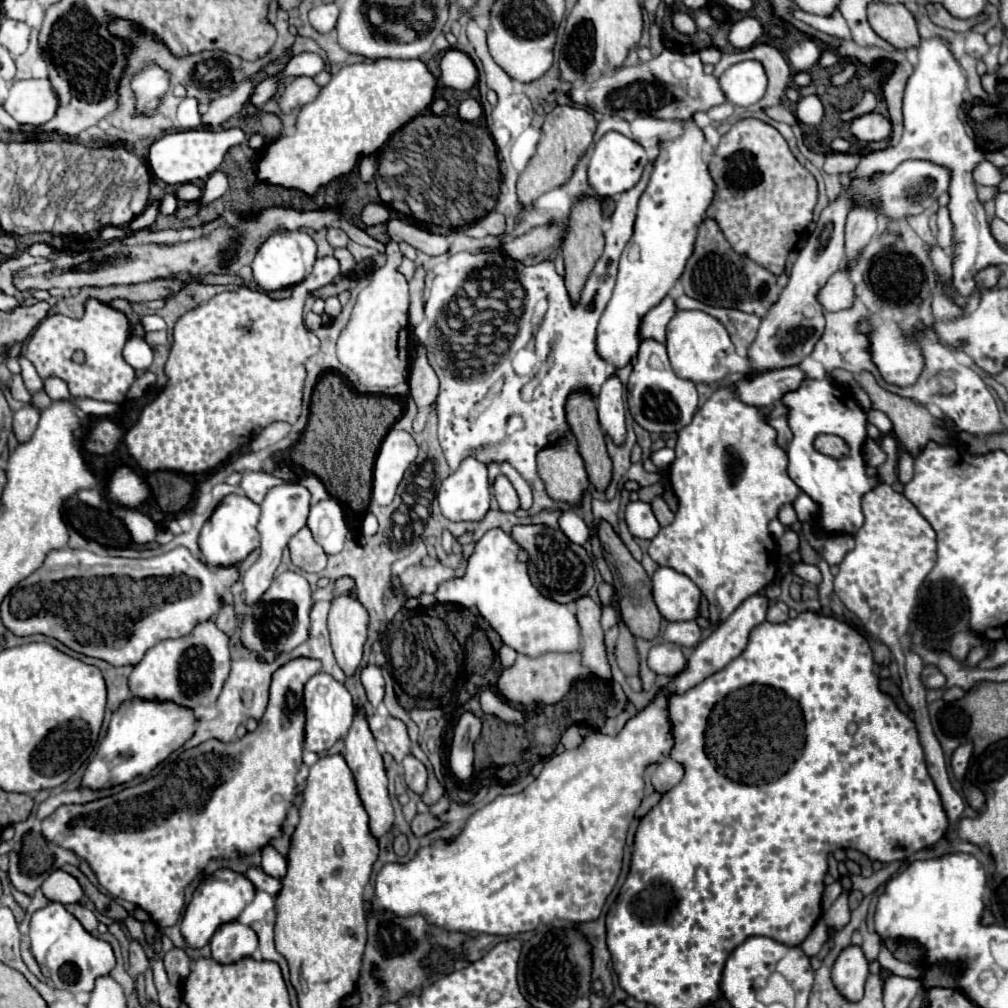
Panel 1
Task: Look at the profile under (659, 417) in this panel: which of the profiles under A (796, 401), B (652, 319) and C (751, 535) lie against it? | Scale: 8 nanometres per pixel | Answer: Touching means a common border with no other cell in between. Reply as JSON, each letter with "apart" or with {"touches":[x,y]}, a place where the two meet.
{"A":"apart","B":{"touches":[653,338]},"C":{"touches":[689,423]}}

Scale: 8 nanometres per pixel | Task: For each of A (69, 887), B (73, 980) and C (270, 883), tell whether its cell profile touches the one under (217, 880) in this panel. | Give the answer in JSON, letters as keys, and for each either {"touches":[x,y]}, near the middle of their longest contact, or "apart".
{"A":"apart","B":"apart","C":{"touches":[251,881]}}

